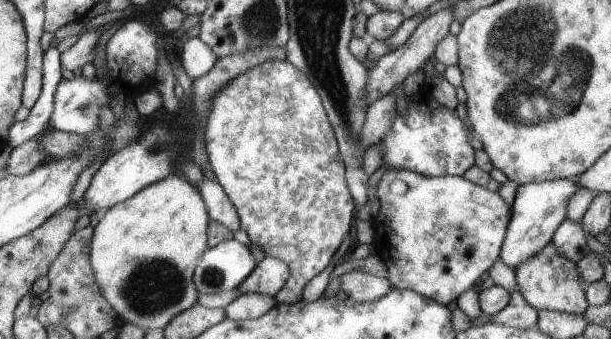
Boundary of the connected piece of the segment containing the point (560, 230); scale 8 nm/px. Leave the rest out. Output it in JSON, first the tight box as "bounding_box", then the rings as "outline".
{"bounding_box":[551,218,590,263],"outline":[[[565,218],[551,236],[553,245],[560,251],[560,254],[577,263],[590,251],[583,236],[581,222],[574,222]]]}

